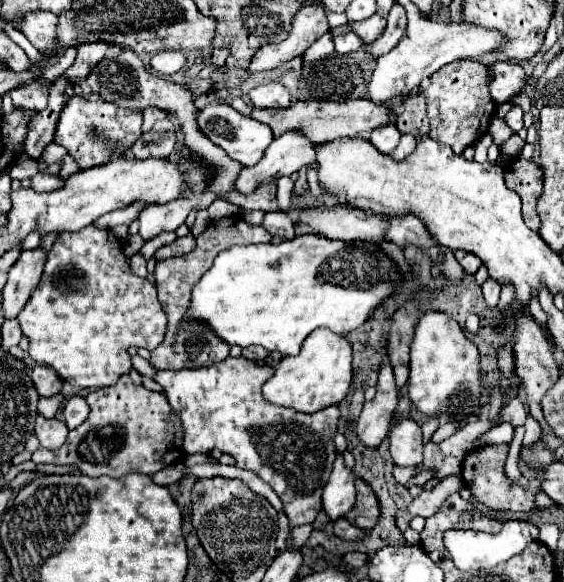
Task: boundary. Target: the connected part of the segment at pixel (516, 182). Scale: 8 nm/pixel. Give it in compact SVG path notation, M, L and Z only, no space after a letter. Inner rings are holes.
M513 157L505 167L505 181L507 181L507 187L519 193L523 201L525 225L531 229L539 229L539 221L533 221L533 219L539 219L537 197L541 195L541 189L543 189L541 167L533 159Z

